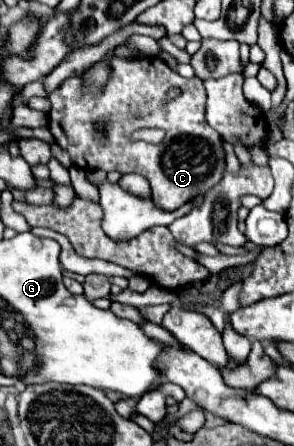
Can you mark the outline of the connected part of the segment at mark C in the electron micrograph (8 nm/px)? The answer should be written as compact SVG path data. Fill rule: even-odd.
M112 56L108 60L110 68L110 78L102 86L100 92L84 92L84 76L70 76L66 78L58 88L54 88L48 96L52 102L50 110L50 120L48 129L70 156L72 164L78 168L100 168L104 172L118 170L122 174L136 172L142 174L150 182L152 198L154 202L164 208L164 210L176 210L182 204L194 200L204 192L204 188L212 188L214 184L220 182L220 176L226 170L224 162L224 150L220 142L220 134L214 128L208 128L208 122L204 120L204 84L200 78L182 78L174 70L168 68L162 60L156 58L128 58L128 60L118 60ZM170 88L178 88L180 94L172 100L166 98ZM98 122L106 122L106 132L100 136L96 130ZM140 128L162 128L166 132L164 140L160 144L148 144L148 142L132 142L130 136L134 130Z

